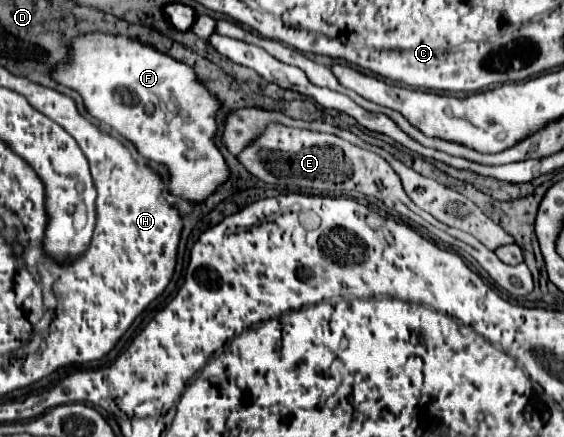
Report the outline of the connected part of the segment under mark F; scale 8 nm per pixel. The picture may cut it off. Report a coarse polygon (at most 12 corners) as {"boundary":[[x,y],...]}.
{"boundary":[[99,32],[55,80],[201,202],[227,180],[187,64]]}

